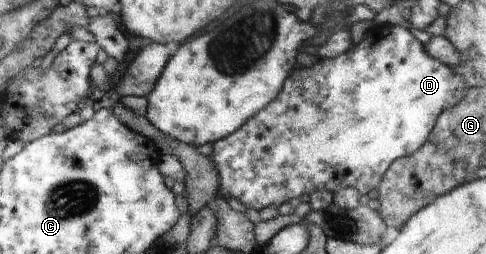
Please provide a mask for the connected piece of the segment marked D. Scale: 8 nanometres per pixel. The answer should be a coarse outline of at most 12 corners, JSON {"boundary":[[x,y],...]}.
{"boundary":[[407,28],[288,74],[213,143],[259,211],[368,194],[464,78]]}

